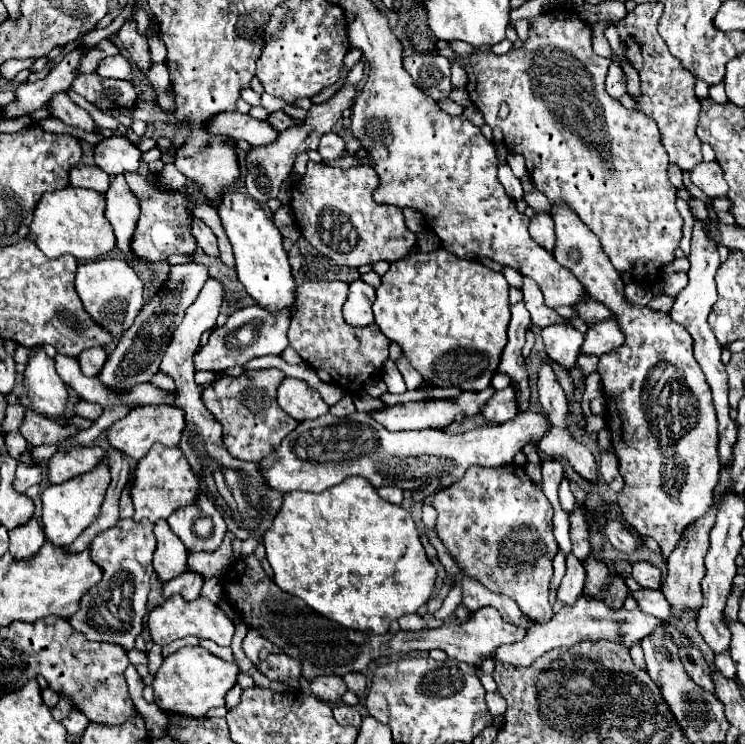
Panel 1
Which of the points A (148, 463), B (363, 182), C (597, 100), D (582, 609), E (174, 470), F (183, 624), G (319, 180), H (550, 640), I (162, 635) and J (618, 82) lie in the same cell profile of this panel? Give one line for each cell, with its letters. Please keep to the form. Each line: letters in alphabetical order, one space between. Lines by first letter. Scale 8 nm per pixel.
A E
B G
C
D H
F I
J

